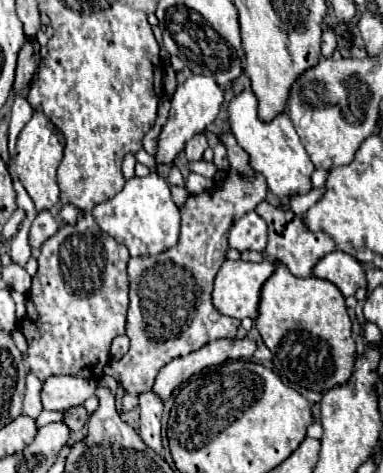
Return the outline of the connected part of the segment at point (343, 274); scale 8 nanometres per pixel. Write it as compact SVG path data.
M337 250L323 256L315 264L313 274L317 278L323 278L323 280L329 280L331 284L335 284L345 298L353 296L357 292L357 288L367 286L361 264L355 258L349 258L349 254L341 254Z

